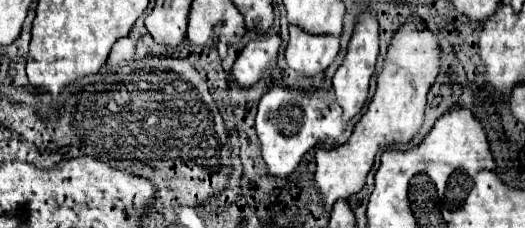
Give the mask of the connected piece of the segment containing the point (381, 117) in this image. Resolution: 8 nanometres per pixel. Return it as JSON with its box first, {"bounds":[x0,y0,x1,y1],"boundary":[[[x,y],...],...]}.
{"bounds":[316,18,440,210],"boundary":[[[408,18],[392,36],[388,44],[388,54],[384,58],[382,72],[376,80],[376,92],[368,104],[366,114],[354,126],[352,136],[346,144],[332,150],[316,152],[316,186],[324,196],[326,210],[332,210],[332,204],[338,198],[350,198],[360,192],[366,184],[366,176],[374,164],[380,148],[400,148],[408,144],[414,134],[420,130],[426,110],[426,96],[440,72],[440,42],[438,38],[422,24],[420,18]]]}

